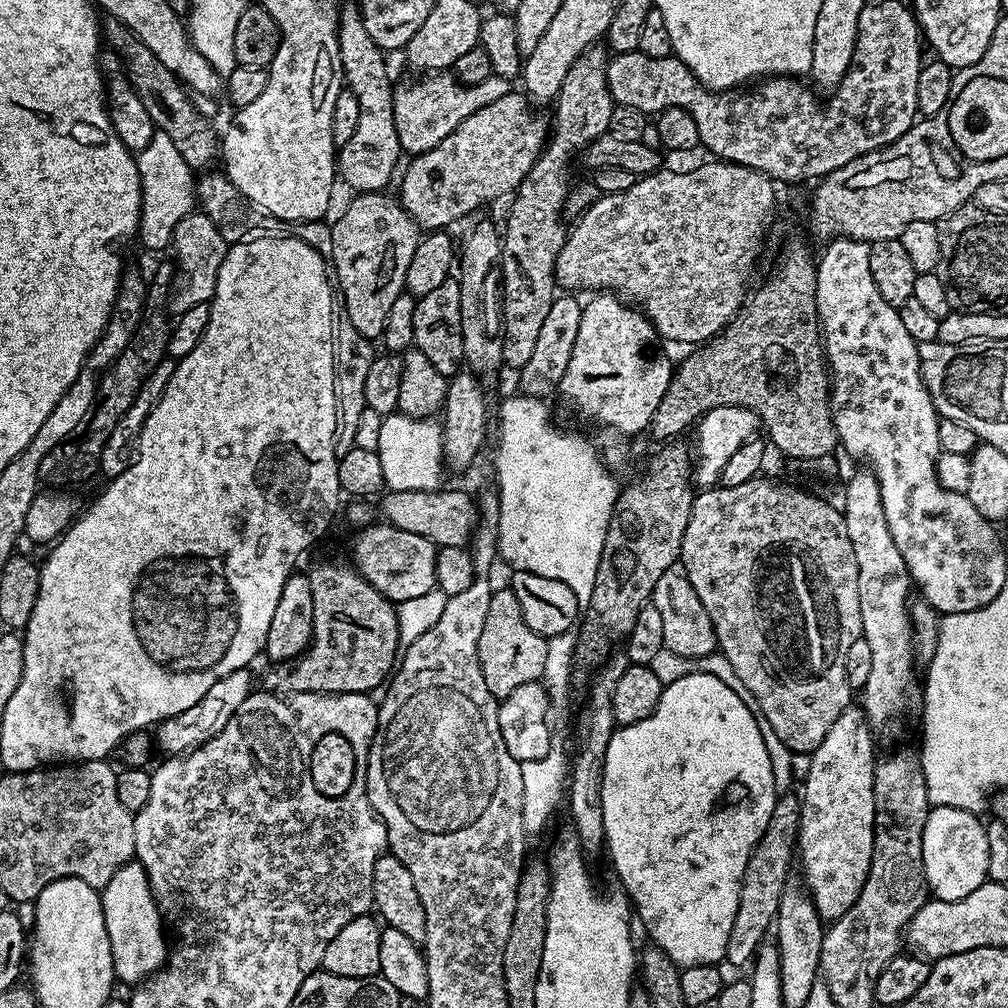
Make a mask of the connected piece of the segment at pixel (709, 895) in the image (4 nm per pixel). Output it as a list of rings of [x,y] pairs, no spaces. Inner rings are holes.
[[[686,674],[677,681],[664,685],[658,706],[648,718],[632,725],[617,727],[610,738],[610,746],[606,746],[602,774],[602,818],[606,822],[606,856],[612,859],[612,868],[616,871],[621,886],[625,888],[623,891],[634,905],[635,915],[636,912],[640,915],[640,920],[648,931],[647,939],[657,944],[679,969],[703,964],[719,965],[725,959],[726,942],[730,942],[730,926],[734,926],[734,918],[738,914],[738,898],[744,871],[756,843],[760,841],[770,822],[770,814],[774,814],[774,806],[778,799],[776,772],[772,769],[773,753],[762,740],[762,733],[758,730],[756,721],[757,713],[750,704],[748,709],[747,703],[749,704],[749,701],[739,691],[726,686],[726,683],[714,674]]]

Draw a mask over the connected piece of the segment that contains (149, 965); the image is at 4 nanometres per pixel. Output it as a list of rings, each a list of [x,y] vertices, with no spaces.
[[[138,862],[122,865],[110,878],[100,898],[106,918],[106,934],[110,938],[112,961],[117,981],[135,986],[153,976],[164,967],[170,944],[164,941],[166,920],[156,900],[146,870]]]

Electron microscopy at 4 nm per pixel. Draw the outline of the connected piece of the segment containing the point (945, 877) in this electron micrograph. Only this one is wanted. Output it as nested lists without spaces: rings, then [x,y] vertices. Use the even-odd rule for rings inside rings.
[[[933,805],[927,814],[926,826],[923,827],[922,836],[922,854],[923,854],[923,868],[924,876],[927,879],[929,891],[931,895],[938,900],[942,901],[958,901],[959,898],[966,898],[970,893],[973,893],[978,886],[987,883],[988,870],[989,870],[989,836],[987,827],[984,822],[979,821],[980,818],[972,812],[958,810],[957,807],[938,807]]]

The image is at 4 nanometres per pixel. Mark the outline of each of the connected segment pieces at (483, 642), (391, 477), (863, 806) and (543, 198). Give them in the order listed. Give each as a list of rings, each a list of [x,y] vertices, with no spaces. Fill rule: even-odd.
[[[497,587],[490,598],[490,610],[486,610],[486,622],[482,626],[482,638],[478,638],[478,654],[488,689],[497,698],[514,694],[518,686],[535,684],[546,670],[548,640],[539,636],[522,618],[522,606],[511,587]]]
[[[393,414],[381,419],[378,446],[375,452],[381,458],[384,488],[402,492],[422,490],[435,492],[441,487],[440,479],[446,473],[442,428],[435,419],[419,420],[413,416]]]
[[[849,706],[845,712],[838,714],[838,722],[834,722],[834,726],[830,726],[830,730],[826,734],[826,738],[822,738],[822,742],[817,746],[815,752],[811,753],[808,764],[808,773],[804,776],[804,792],[800,796],[800,839],[798,841],[798,864],[804,867],[804,877],[802,883],[808,889],[808,893],[812,896],[814,906],[818,910],[820,919],[825,922],[831,922],[842,918],[842,914],[846,914],[846,910],[850,910],[850,906],[854,906],[854,902],[858,898],[858,894],[862,890],[862,886],[868,877],[870,870],[870,862],[872,861],[872,851],[874,850],[874,834],[876,833],[876,803],[874,802],[874,770],[876,769],[876,761],[878,753],[872,745],[872,735],[874,729],[868,723],[868,718],[864,714],[863,707]]]
[[[593,46],[570,66],[570,74],[566,74],[566,82],[562,82],[554,101],[556,129],[552,137],[547,137],[535,166],[510,200],[508,225],[502,228],[498,272],[504,275],[504,364],[512,370],[530,362],[534,342],[538,342],[538,333],[542,331],[542,321],[550,314],[552,301],[558,295],[556,259],[566,248],[563,212],[568,200],[568,183],[572,180],[572,152],[583,153],[594,138],[608,132],[614,107],[606,82],[609,59],[607,47]]]

